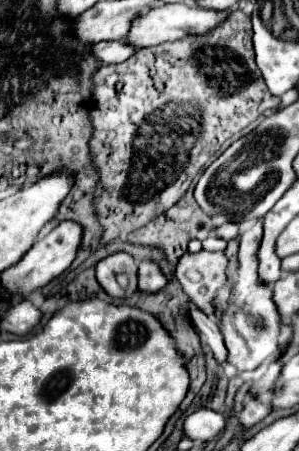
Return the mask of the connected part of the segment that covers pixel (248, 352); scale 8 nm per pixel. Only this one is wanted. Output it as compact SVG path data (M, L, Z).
M261 223L253 225L251 231L245 231L239 247L239 281L235 285L235 299L229 303L225 315L223 315L223 337L227 347L227 363L233 365L237 371L253 371L263 361L279 353L279 315L275 313L275 303L271 301L271 289L267 285L259 285L257 277L257 265L255 265L255 249L259 247L263 235Z

